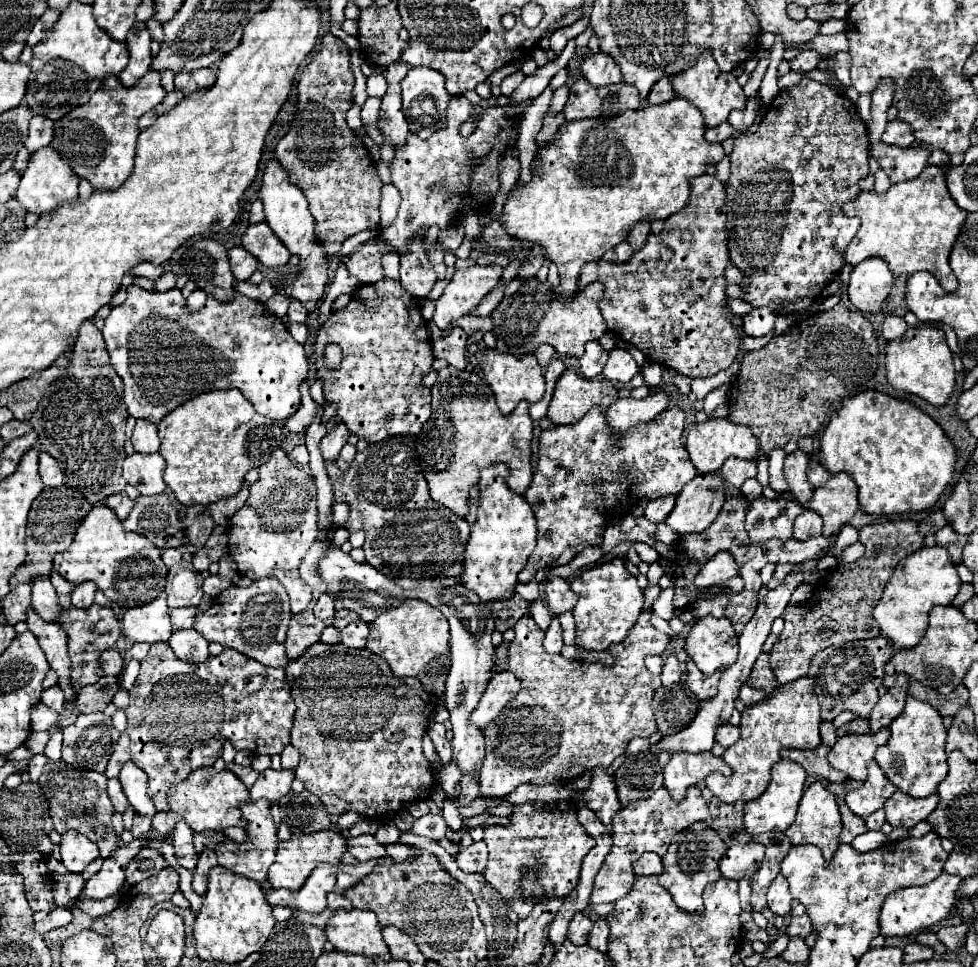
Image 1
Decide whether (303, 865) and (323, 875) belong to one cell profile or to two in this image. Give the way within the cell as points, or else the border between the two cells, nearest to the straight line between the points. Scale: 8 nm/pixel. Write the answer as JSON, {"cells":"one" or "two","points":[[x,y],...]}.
{"cells":"two","points":[[272,890],[281,890],[283,888],[294,892],[300,891],[300,888],[303,888],[315,867],[323,863],[337,864],[340,862]]}

